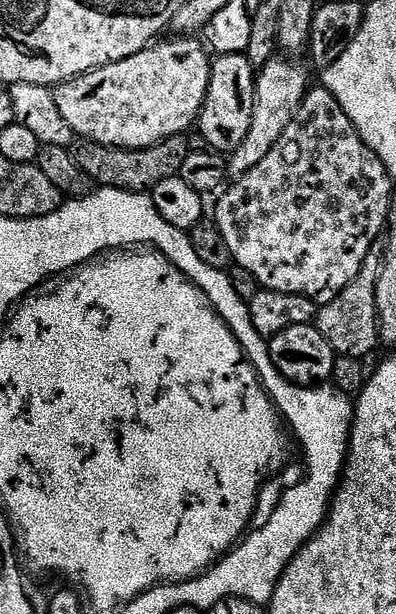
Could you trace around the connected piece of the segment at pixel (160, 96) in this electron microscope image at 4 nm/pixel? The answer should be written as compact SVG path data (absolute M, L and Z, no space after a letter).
M174 39L176 41L171 44L153 43L147 49L138 51L132 57L127 57L121 61L116 61L112 65L107 65L101 69L95 69L89 73L83 73L80 77L73 77L71 81L64 81L61 85L55 86L54 94L56 96L56 103L58 111L62 113L62 119L66 119L66 123L70 123L73 134L77 138L93 141L99 145L113 145L116 149L145 149L151 145L157 145L159 141L164 141L168 137L179 137L187 134L188 128L197 124L200 116L200 109L204 106L204 99L208 94L208 79L212 74L212 61L210 60L210 53L203 44L200 45L196 39Z

